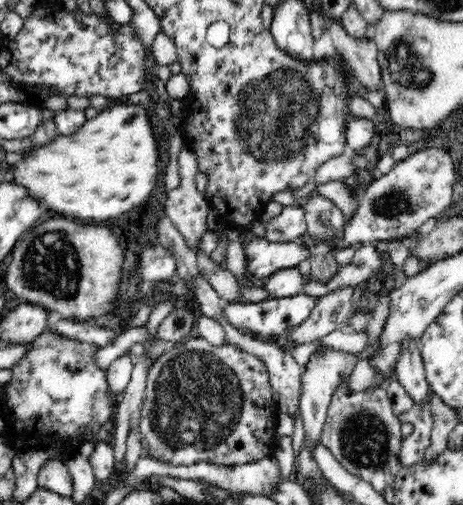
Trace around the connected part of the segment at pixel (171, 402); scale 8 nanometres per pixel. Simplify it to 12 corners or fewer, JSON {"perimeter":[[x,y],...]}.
{"perimeter":[[185,338],[148,368],[140,442],[171,466],[272,457],[265,363]]}

